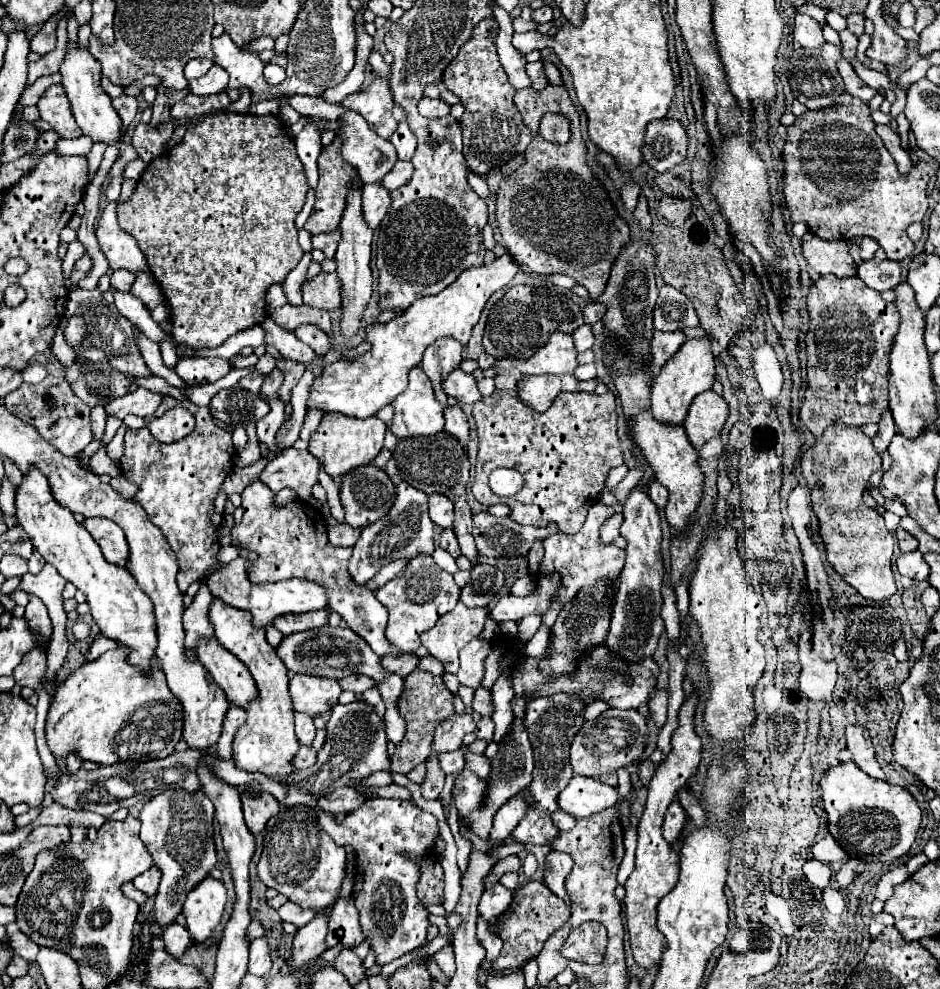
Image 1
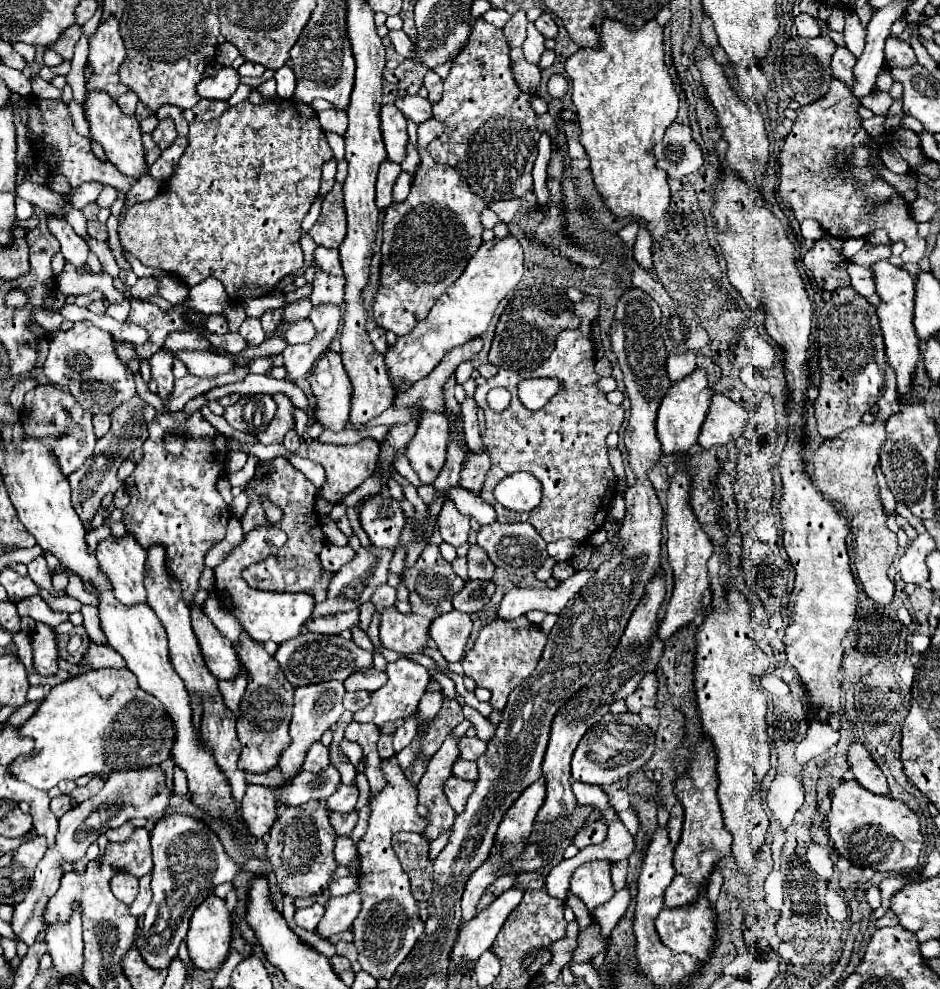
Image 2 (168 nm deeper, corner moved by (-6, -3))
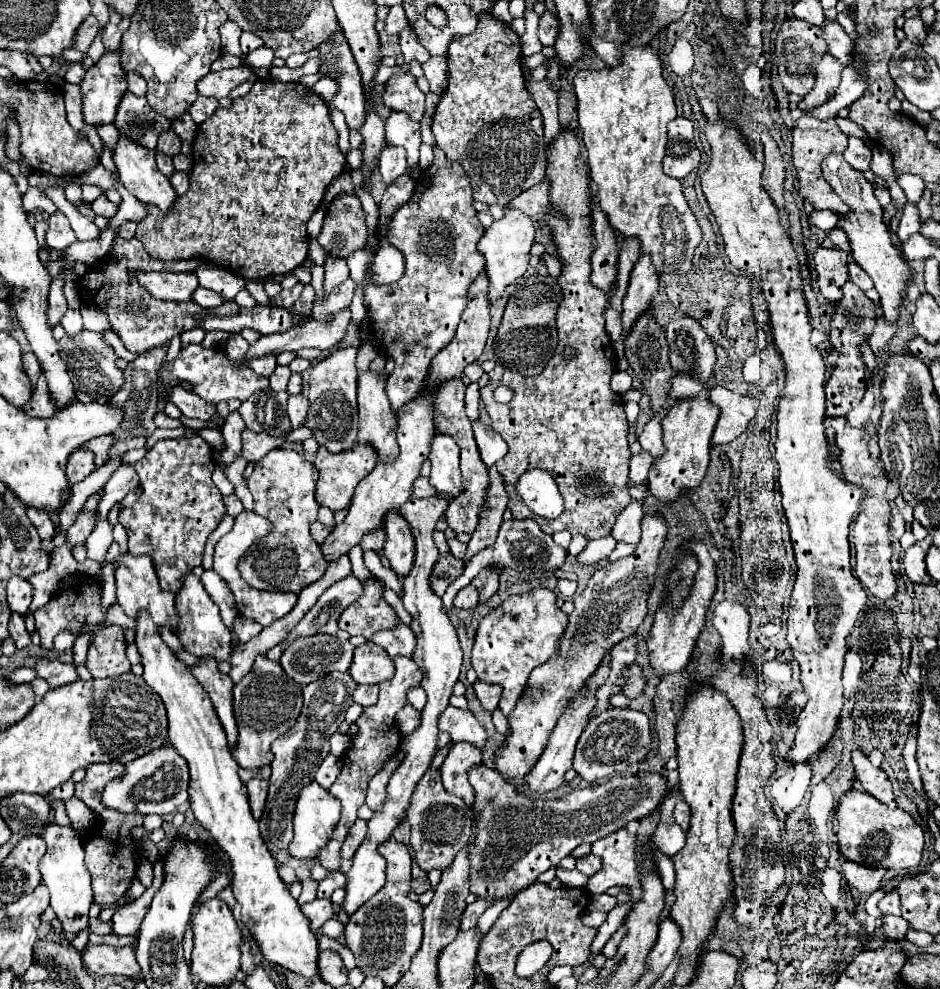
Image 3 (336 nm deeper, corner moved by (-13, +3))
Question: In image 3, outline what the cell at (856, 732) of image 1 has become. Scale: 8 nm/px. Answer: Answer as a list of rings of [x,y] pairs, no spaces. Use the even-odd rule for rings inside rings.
[[[860,749],[852,751],[852,763],[854,763],[856,779],[862,783],[862,787],[884,805],[890,805],[894,801],[894,793],[892,793],[892,783],[884,773],[884,769],[874,767]]]

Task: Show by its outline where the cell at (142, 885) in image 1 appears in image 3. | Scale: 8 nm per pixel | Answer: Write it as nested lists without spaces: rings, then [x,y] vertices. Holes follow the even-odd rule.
[[[158,857],[156,861],[152,861],[152,867],[154,867],[154,881],[152,885],[144,891],[142,897],[138,897],[136,901],[124,905],[122,909],[118,909],[112,917],[114,921],[114,933],[116,935],[136,935],[138,929],[140,929],[140,923],[144,919],[144,913],[150,909],[150,901],[154,897],[154,893],[158,891],[158,887],[162,885],[162,877],[164,877],[164,871],[162,871],[162,859]]]

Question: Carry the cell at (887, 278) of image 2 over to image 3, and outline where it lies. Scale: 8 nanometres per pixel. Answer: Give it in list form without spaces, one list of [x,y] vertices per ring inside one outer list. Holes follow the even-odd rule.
[[[832,153],[822,161],[822,173],[824,179],[830,183],[830,187],[842,197],[842,201],[850,203],[854,213],[850,217],[840,217],[838,227],[842,227],[850,239],[850,249],[854,261],[870,275],[870,279],[876,285],[876,291],[880,293],[880,307],[884,311],[884,317],[888,323],[898,323],[900,319],[900,303],[906,297],[906,287],[912,283],[916,271],[906,263],[902,253],[892,245],[892,237],[888,233],[888,227],[882,221],[882,207],[874,197],[872,185],[866,181],[862,171],[856,171],[852,165],[844,161],[842,155]]]

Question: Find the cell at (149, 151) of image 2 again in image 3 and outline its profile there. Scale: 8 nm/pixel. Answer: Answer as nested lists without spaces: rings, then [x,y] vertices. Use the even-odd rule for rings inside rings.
[[[156,151],[156,163],[158,163],[158,169],[168,177],[174,173],[174,165],[172,165],[172,157],[164,155],[162,151]]]

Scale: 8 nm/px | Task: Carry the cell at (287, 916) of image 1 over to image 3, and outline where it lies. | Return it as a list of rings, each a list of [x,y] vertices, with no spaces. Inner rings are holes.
[[[314,899],[300,907],[302,913],[310,919],[310,929],[318,931],[328,919],[332,919],[332,901],[330,899]]]

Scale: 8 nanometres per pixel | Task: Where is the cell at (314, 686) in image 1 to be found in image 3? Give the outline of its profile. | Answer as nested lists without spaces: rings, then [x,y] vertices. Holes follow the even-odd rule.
[[[330,673],[314,683],[304,687],[304,707],[298,715],[296,723],[288,733],[278,737],[272,743],[272,775],[270,775],[270,791],[266,809],[260,817],[260,835],[266,839],[270,853],[274,855],[276,863],[288,863],[290,855],[286,853],[286,845],[292,841],[292,815],[296,807],[296,799],[300,789],[314,781],[314,773],[324,757],[330,753],[330,735],[338,731],[338,725],[344,721],[346,709],[352,705],[352,693],[356,689],[354,679],[350,673]]]

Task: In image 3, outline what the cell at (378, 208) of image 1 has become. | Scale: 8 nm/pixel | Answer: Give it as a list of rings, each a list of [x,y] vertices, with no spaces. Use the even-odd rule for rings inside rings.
[[[386,147],[380,155],[380,161],[378,161],[378,167],[380,167],[380,175],[384,179],[386,185],[394,183],[400,175],[406,173],[406,151],[402,147]]]

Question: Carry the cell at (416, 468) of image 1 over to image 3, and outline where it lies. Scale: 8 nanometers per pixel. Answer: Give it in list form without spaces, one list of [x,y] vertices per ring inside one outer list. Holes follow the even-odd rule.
[[[484,567],[484,569],[472,579],[472,585],[478,587],[478,591],[480,591],[480,603],[484,603],[486,599],[490,599],[490,597],[498,591],[498,585],[500,585],[500,573],[498,573],[498,569],[494,569],[494,567]]]

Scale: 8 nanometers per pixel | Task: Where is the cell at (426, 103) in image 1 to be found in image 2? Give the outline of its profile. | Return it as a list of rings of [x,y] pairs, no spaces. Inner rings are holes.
[[[405,95],[403,99],[397,97],[397,99],[395,99],[395,107],[397,107],[409,121],[413,121],[413,123],[417,123],[417,125],[433,117],[433,113],[431,113],[431,101],[419,97],[419,95]]]

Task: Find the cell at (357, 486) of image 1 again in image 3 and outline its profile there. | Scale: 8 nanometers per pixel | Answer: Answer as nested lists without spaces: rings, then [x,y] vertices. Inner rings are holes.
[[[392,509],[390,513],[386,513],[382,529],[386,533],[386,543],[382,551],[388,557],[392,571],[396,575],[408,575],[414,561],[414,537],[410,525],[398,509]]]

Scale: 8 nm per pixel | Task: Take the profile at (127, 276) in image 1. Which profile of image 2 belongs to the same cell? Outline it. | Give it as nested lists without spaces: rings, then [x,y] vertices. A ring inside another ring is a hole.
[[[141,277],[137,279],[137,283],[129,289],[131,297],[133,299],[139,299],[139,301],[147,301],[149,297],[155,297],[159,295],[159,283],[155,283],[155,279],[147,279],[147,277]]]

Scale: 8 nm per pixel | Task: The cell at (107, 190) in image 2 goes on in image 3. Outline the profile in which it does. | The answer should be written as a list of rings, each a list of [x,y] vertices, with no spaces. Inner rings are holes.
[[[100,195],[94,203],[92,203],[92,209],[94,209],[94,213],[96,215],[102,215],[102,217],[114,217],[116,215],[116,211],[118,211],[118,207],[114,207],[114,203],[106,197],[106,195]]]

